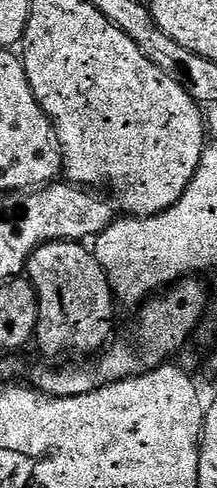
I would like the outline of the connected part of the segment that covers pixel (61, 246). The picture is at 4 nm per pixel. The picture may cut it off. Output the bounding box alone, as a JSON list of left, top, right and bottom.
[26,240,117,362]

